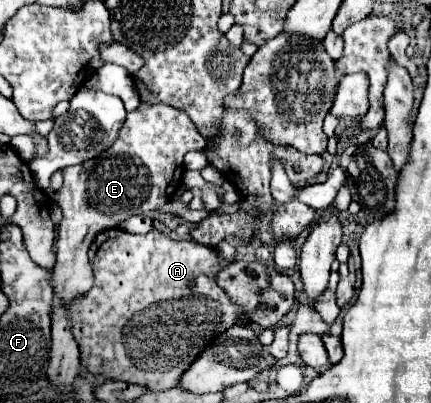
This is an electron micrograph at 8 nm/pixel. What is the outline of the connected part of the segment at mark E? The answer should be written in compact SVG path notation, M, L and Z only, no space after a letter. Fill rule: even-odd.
M140 103L138 109L130 111L126 115L126 121L118 133L118 139L110 149L106 149L96 159L88 159L80 165L64 167L64 183L54 193L54 203L62 211L62 221L58 225L58 239L56 239L56 265L54 265L54 291L56 297L62 299L66 305L82 293L86 293L92 287L92 271L88 265L88 247L92 245L94 237L110 227L120 225L132 215L150 215L158 207L166 205L174 191L180 187L182 179L182 157L188 151L200 151L206 145L206 139L198 133L194 123L190 123L190 117L184 111L178 111L170 105L148 105Z

